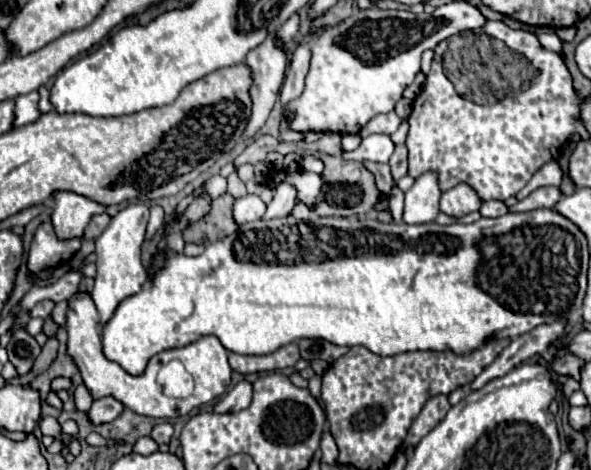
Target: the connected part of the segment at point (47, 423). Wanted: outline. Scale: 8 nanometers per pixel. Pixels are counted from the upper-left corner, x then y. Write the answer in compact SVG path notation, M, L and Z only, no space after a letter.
M51 416L41 418L41 420L39 420L39 428L41 428L43 436L53 436L53 438L59 438L59 440L63 440L65 444L67 444L69 440L73 440L73 436L65 436L65 434L61 434L61 426L59 426L59 422L57 422L55 418L51 418Z

